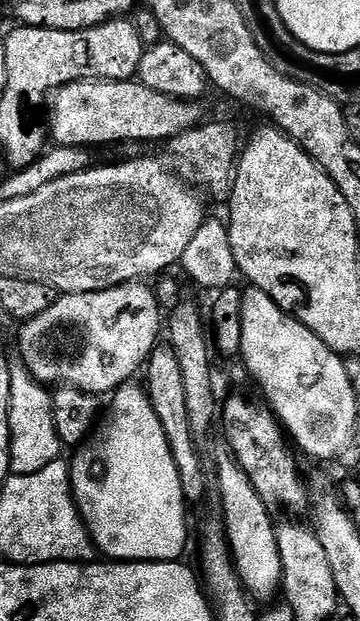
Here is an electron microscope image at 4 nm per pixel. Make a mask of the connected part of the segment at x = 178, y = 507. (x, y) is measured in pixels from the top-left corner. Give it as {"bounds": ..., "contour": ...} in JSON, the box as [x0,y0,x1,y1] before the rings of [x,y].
{"bounds":[70,384,188,562],"contour":[[[125,384],[111,395],[108,415],[70,458],[72,499],[97,551],[117,562],[175,562],[185,556],[188,510],[182,484],[147,391]]]}

